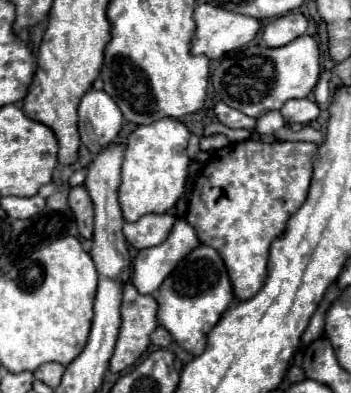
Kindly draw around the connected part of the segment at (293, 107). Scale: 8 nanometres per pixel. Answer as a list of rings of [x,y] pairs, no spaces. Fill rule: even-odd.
[[[308,97],[290,99],[288,103],[284,103],[280,113],[282,113],[282,117],[286,119],[288,125],[294,125],[294,123],[308,125],[310,121],[314,121],[318,117],[318,105]]]

